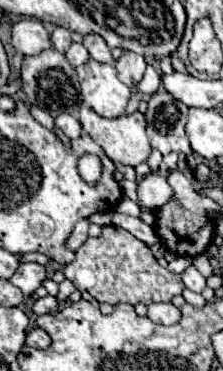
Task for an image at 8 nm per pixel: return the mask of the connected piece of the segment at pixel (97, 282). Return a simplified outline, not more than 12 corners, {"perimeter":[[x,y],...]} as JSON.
{"perimeter":[[107,225],[65,265],[99,303],[171,301],[183,279]]}

